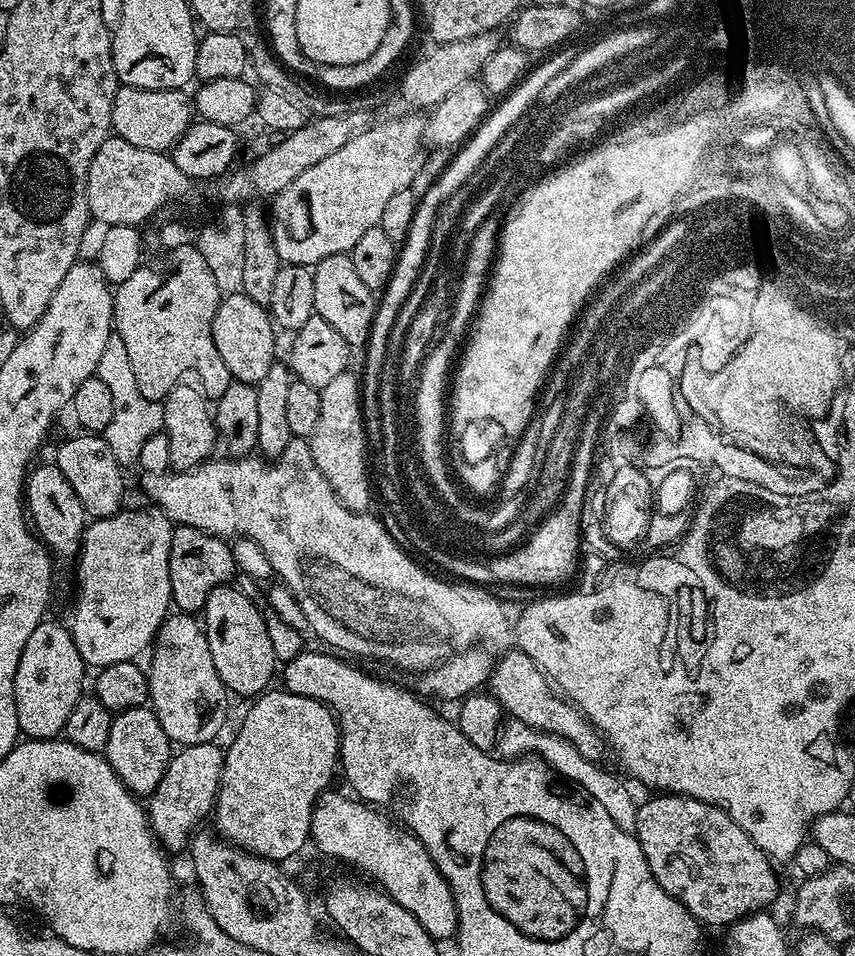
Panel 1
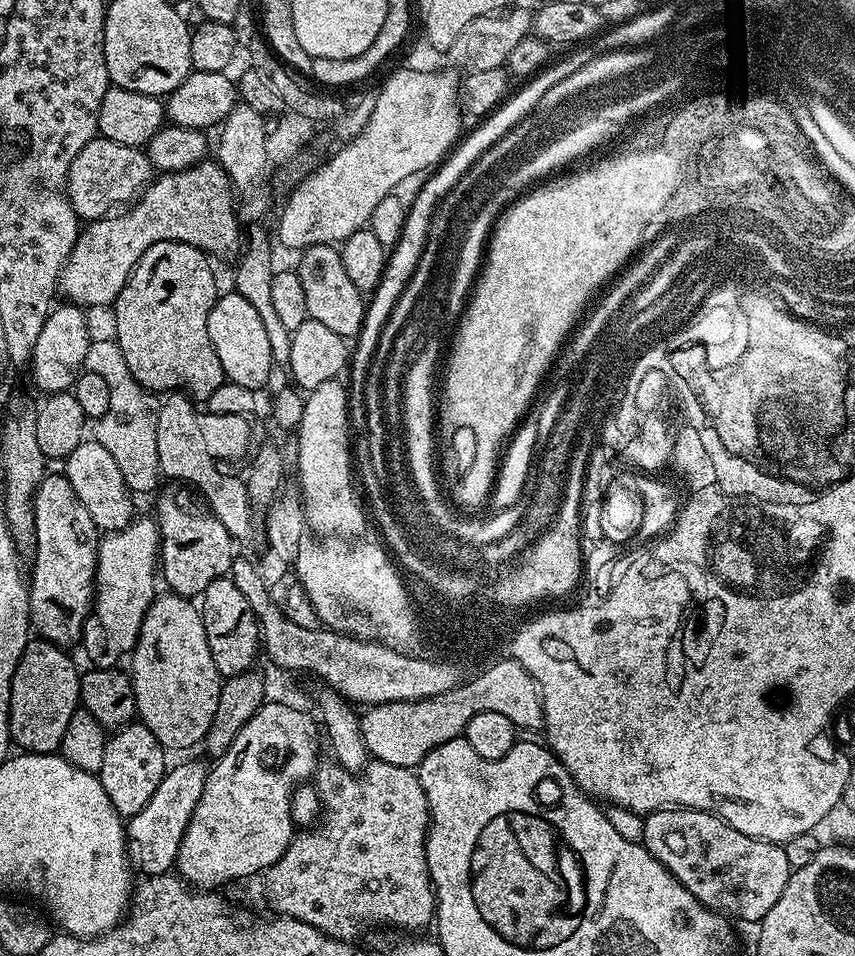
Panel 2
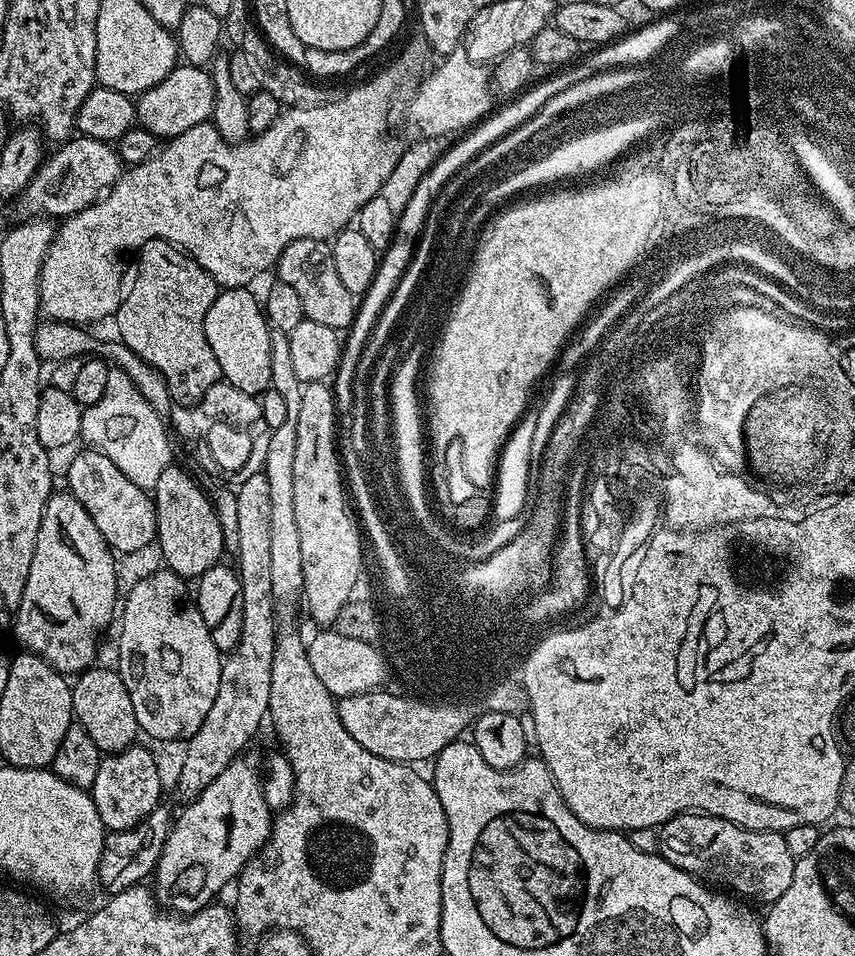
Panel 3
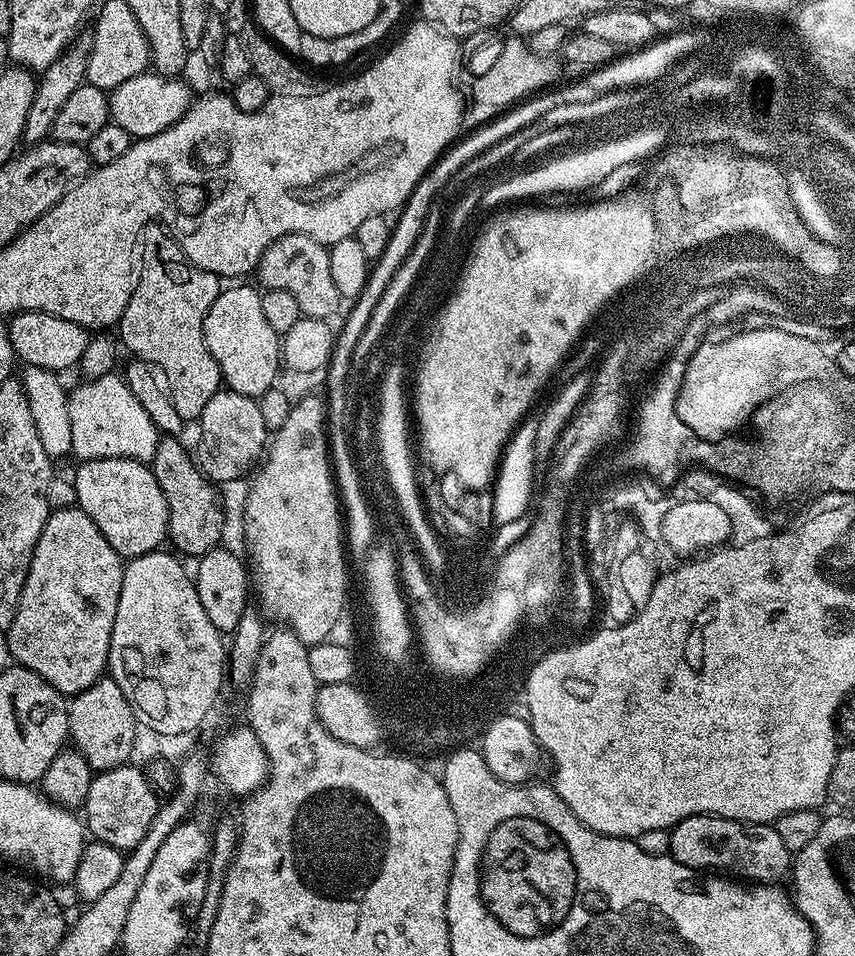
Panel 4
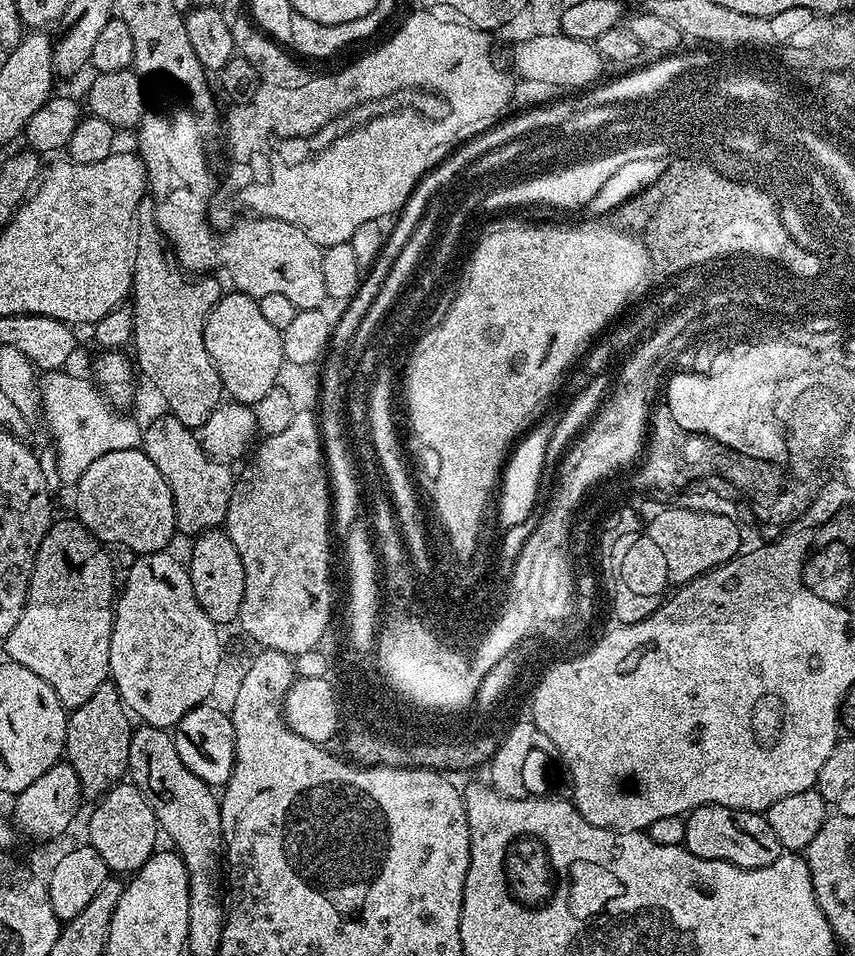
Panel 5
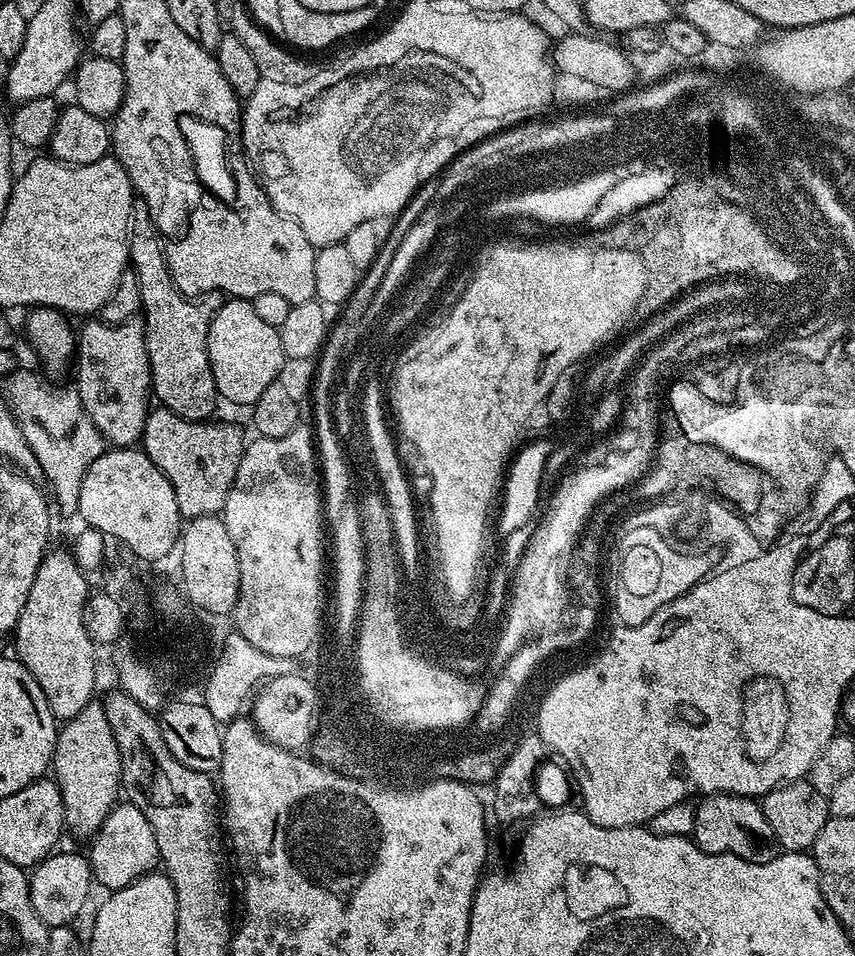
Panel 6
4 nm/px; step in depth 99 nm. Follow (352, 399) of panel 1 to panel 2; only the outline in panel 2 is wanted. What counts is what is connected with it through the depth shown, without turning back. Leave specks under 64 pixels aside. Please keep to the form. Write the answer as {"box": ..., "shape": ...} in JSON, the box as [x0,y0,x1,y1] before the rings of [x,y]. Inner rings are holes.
{"box":[294,379,366,538],"shape":[[[343,379],[314,386],[305,395],[302,422],[294,432],[302,511],[307,527],[324,538],[356,538],[364,528],[366,508],[360,505],[362,496],[354,475],[354,432],[350,427],[349,403],[349,386]]]}

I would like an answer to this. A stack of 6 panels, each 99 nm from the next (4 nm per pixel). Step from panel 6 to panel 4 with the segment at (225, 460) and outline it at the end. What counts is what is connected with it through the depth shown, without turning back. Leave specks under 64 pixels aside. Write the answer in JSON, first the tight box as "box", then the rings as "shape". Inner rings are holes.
{"box":[150,436,224,558],"shape":[[[174,436],[160,439],[150,467],[154,478],[158,478],[158,486],[162,486],[162,494],[166,494],[171,547],[181,557],[199,558],[223,541],[220,539],[224,536],[224,508],[216,497],[217,485],[200,471],[193,453],[179,443]]]}

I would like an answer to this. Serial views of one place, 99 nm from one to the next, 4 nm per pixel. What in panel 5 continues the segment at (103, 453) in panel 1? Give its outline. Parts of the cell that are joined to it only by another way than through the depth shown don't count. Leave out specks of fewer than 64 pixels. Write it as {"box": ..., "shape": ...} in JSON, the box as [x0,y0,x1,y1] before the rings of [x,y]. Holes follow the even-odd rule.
{"box":[74,448,177,554],"shape":[[[123,448],[114,450],[110,454],[102,454],[82,474],[82,478],[74,486],[76,492],[76,512],[81,524],[105,545],[121,544],[124,548],[129,548],[133,554],[143,554],[149,552],[162,552],[169,547],[167,545],[172,540],[172,535],[177,535],[176,511],[174,510],[174,498],[166,478],[150,462],[150,458],[140,448]]]}

